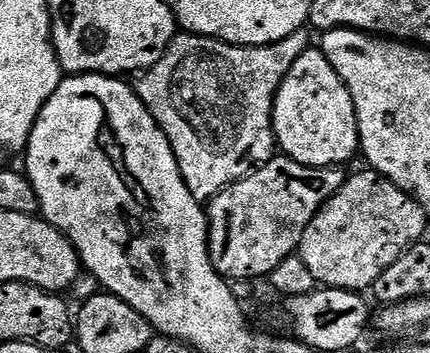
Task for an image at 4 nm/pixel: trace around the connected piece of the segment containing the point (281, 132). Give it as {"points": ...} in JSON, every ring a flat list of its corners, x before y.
{"points":[[319,49,305,51,291,65,273,102,273,137,288,158,308,167,336,167,359,151,355,105,347,85]]}

